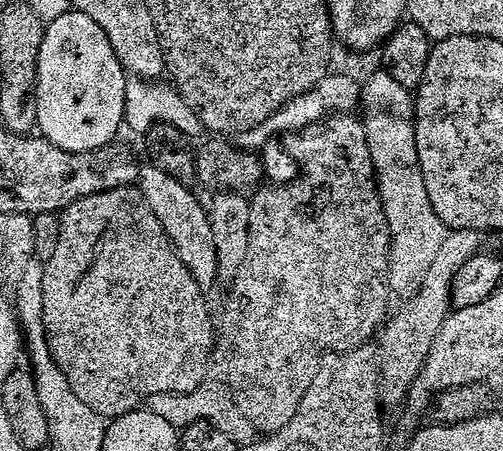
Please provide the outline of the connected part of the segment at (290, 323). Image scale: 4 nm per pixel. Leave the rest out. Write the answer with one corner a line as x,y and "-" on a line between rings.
336,114
334,116
329,116
326,120
317,122
311,128
307,128
303,132
292,135
289,144
296,153
302,154
301,152
304,152
304,155
302,154
301,156
302,173
294,184
288,184
286,186
263,186
250,197
251,213
249,214
249,230
251,232
251,241
248,244
248,254
245,256
242,268
236,274
233,283
230,285
231,301
228,302
227,309
223,312
223,324
221,320
221,336
222,339
223,336
227,339
228,381
226,380
226,383
229,385
230,396
235,399
235,404
241,410
241,414
245,414
245,418
249,418
249,422
253,422
256,433
259,434
274,434
280,432
285,426
289,426
289,422
293,422
293,418
297,414
297,410
301,406
301,402
305,398
309,386
315,380
315,373
319,371
321,365
324,363
325,357
323,357
323,355
325,355
326,352
331,352
330,354
350,352
356,342
363,346
370,345
370,340
373,339
372,341
374,341
377,333
384,327
385,321
389,316
389,311
387,312
387,303
389,303
390,300
393,300
393,293
389,283
389,273
391,270
391,231
387,225
387,215
383,209
383,200
379,197
379,185
375,183
375,167
373,166
373,158
371,157
371,151
369,150
369,142
367,141
367,128
363,125
362,119
355,114

